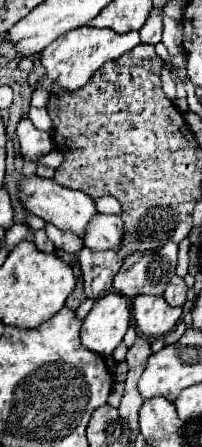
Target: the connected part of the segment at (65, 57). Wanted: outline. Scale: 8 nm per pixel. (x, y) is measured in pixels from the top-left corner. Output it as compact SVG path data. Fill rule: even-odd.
M80 26L76 30L70 30L68 34L54 40L50 46L42 50L42 66L46 68L46 76L38 82L38 86L32 90L32 106L46 108L46 102L52 94L52 88L66 88L76 90L86 86L86 82L92 78L92 74L108 60L120 58L128 50L132 50L136 44L140 44L138 32L128 34L116 34L108 28L94 28L94 26Z

